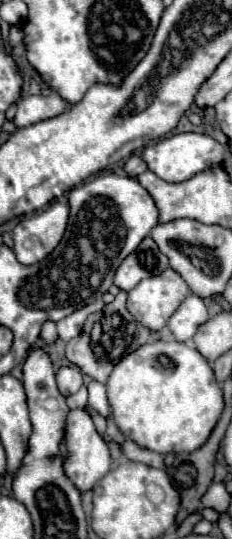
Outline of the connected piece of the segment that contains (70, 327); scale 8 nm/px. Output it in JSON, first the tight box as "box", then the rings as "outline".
{"box":[56,299,104,341],"outline":[[[98,299],[98,301],[90,303],[90,305],[74,311],[72,315],[60,319],[60,321],[56,323],[56,325],[58,325],[58,335],[60,335],[60,339],[70,341],[70,339],[78,337],[78,333],[82,331],[82,325],[84,325],[84,321],[86,321],[86,317],[88,317],[90,313],[96,313],[96,311],[102,309],[102,307],[104,307],[104,303],[102,303],[102,299]]]}

